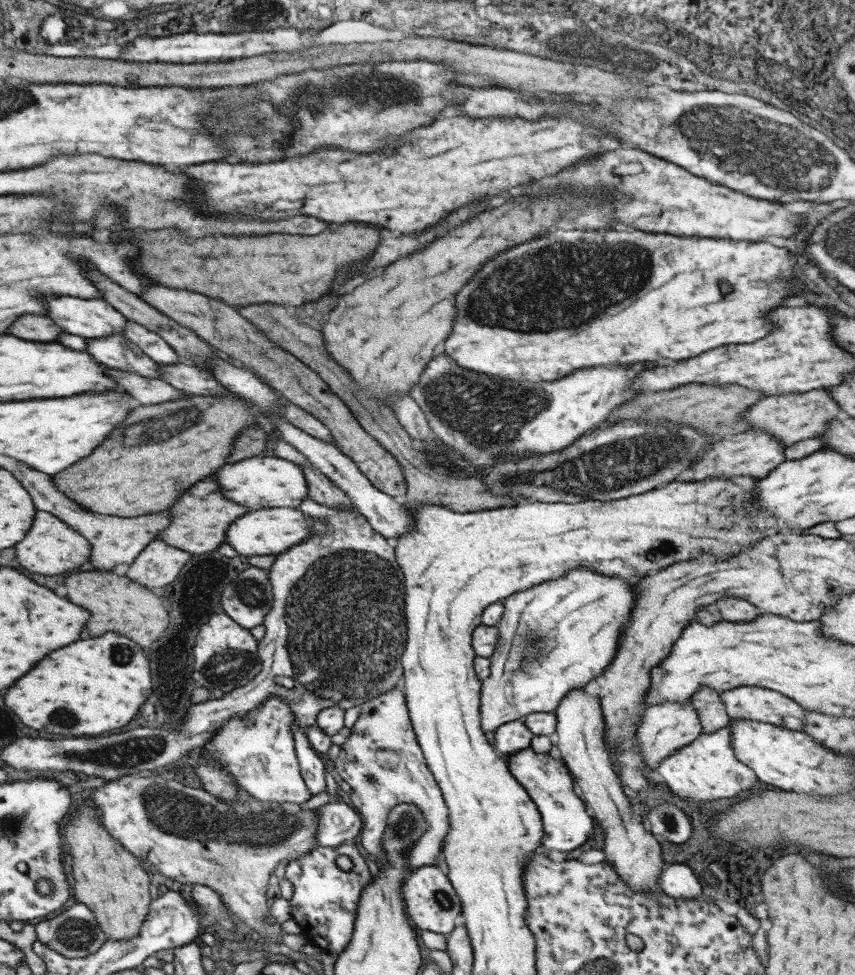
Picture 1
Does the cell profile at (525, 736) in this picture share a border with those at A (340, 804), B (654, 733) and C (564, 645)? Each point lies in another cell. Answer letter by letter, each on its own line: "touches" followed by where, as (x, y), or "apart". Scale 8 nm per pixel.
A: apart
B: apart
C: touches (504, 723)

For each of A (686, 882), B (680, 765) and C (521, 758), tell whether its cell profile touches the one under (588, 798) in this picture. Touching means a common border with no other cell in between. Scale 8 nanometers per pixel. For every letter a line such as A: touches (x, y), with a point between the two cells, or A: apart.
A: touches (658, 876)
B: apart
C: touches (579, 797)

